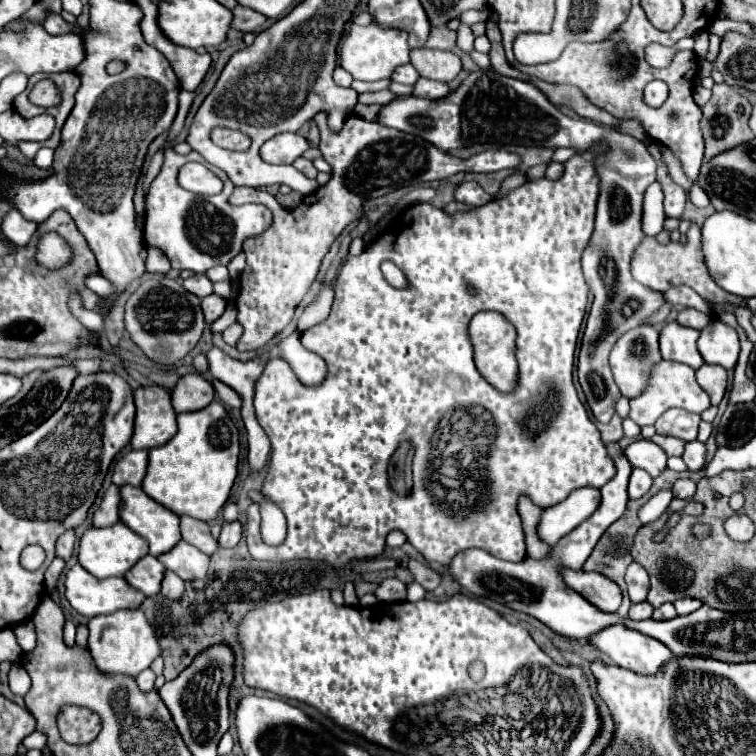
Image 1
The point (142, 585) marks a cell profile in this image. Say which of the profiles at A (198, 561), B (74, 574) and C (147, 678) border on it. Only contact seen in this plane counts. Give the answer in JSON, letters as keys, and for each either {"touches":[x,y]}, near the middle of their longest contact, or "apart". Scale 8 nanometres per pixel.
{"A":{"touches":[161,563]},"B":{"touches":[133,587]},"C":"apart"}

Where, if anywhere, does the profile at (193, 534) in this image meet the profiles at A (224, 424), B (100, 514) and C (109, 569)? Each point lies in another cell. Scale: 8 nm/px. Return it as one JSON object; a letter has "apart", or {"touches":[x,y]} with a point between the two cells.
{"A":{"touches":[195,518]},"B":"apart","C":"apart"}

